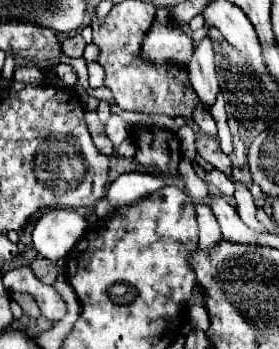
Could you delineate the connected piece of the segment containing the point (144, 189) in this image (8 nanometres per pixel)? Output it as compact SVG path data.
M123 173L109 185L107 197L117 199L117 207L123 207L147 197L147 193L153 193L159 187L163 187L161 177L143 173Z

